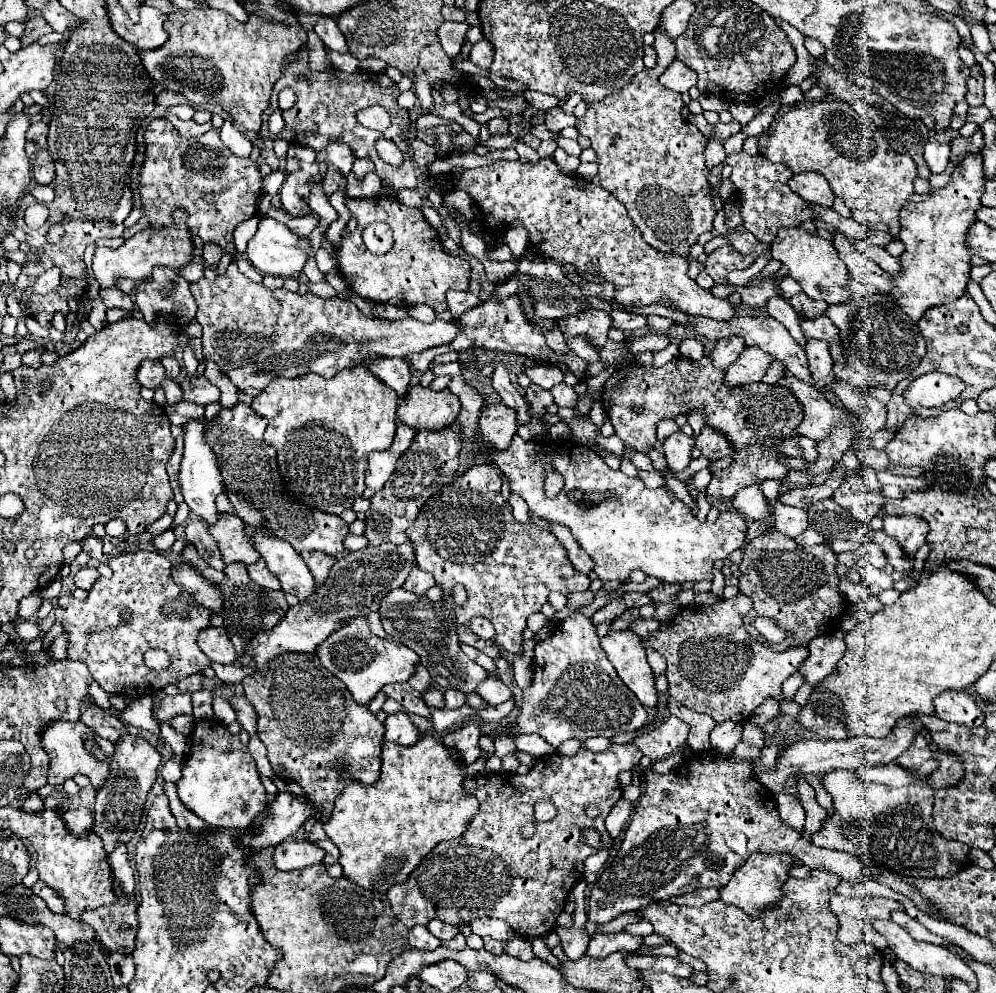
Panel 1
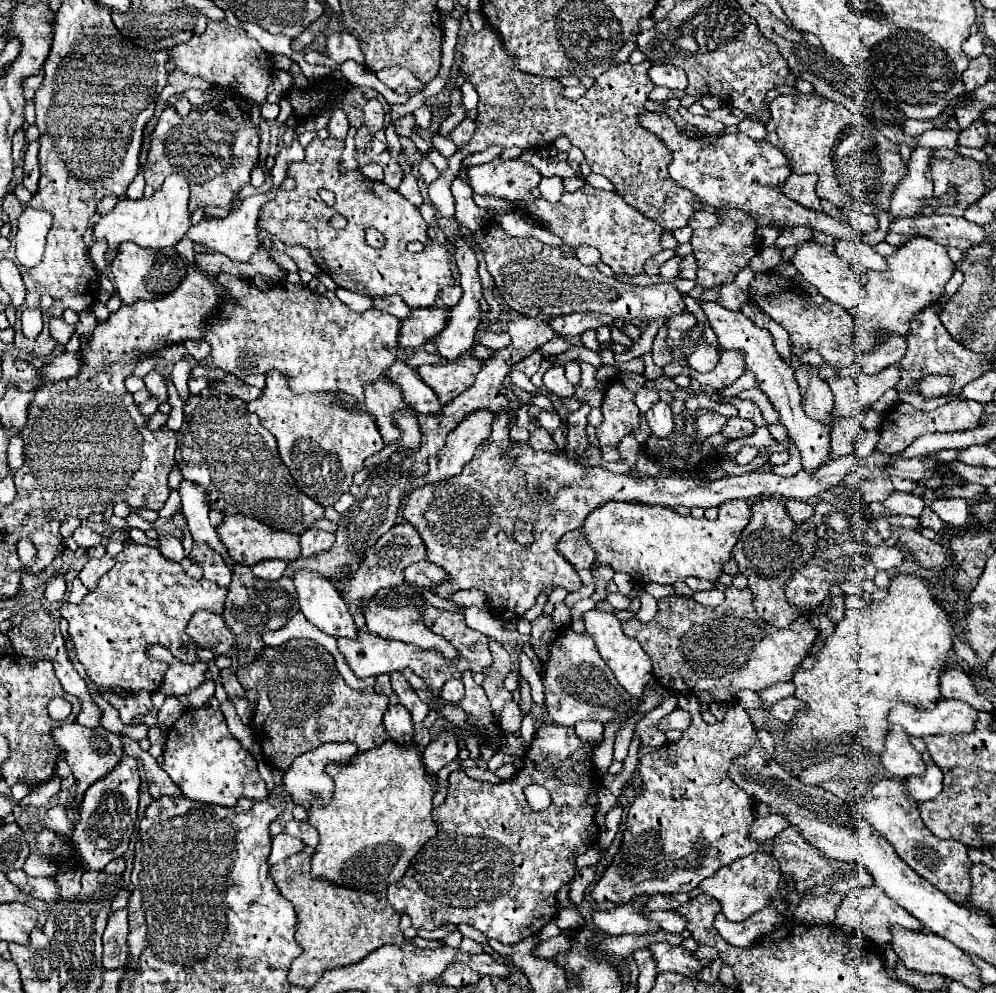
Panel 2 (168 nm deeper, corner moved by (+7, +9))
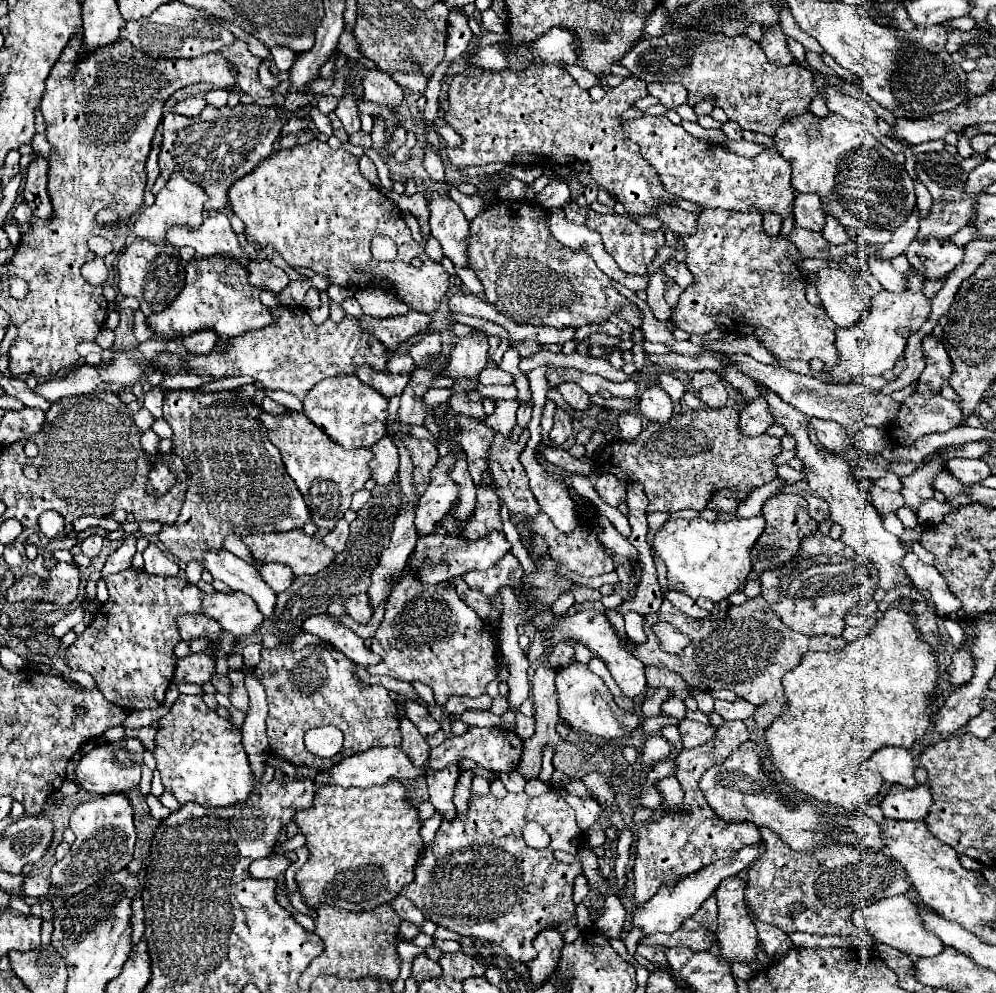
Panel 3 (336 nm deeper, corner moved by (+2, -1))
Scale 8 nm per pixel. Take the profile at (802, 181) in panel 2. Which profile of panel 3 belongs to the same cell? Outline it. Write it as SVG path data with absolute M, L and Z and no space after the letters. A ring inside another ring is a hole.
M797 193L793 203L793 221L795 221L795 227L821 231L825 227L825 213L821 209L819 195Z

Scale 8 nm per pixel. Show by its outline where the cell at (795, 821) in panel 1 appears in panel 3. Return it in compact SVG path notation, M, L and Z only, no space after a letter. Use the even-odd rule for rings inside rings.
M751 845L751 847L743 847L741 851L737 851L731 859L723 859L719 863L711 863L707 867L703 867L703 871L697 871L695 875L687 875L687 879L679 879L679 883L675 883L675 887L661 887L655 897L651 897L647 903L643 903L643 907L639 907L635 911L633 917L633 925L641 927L645 931L645 935L653 935L653 933L675 933L681 923L695 915L701 907L701 903L705 899L709 899L713 895L713 891L719 887L719 883L727 877L735 877L741 871L749 869L751 863L755 861L755 857L759 857L759 845Z

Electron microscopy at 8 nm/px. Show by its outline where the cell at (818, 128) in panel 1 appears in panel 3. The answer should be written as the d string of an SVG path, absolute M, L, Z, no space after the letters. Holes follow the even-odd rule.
M811 113L785 121L773 135L775 149L791 163L791 185L797 193L817 193L823 203L823 211L835 217L853 239L853 227L877 227L893 231L903 225L903 219L915 209L915 185L905 167L897 163L895 155L883 147L861 123L847 121L837 113L827 117L815 117Z

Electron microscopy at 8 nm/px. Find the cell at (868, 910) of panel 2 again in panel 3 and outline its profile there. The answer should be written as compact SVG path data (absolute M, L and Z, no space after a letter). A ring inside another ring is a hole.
M905 893L905 895L899 895L899 897L889 897L889 899L883 899L883 901L869 905L869 907L863 907L863 909L853 913L853 921L855 921L855 925L871 931L875 941L885 943L889 947L895 947L895 949L899 949L899 951L903 951L911 957L913 955L935 957L945 949L941 939L937 935L931 935L931 931L927 931L923 927L923 919L919 915L919 905L917 905L917 901L913 899L911 893Z

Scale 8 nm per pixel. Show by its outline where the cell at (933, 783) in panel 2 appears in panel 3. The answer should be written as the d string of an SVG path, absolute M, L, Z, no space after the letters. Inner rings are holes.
M893 785L879 803L879 807L887 819L917 821L927 817L931 803L933 799L929 793L929 785L921 785L915 789Z

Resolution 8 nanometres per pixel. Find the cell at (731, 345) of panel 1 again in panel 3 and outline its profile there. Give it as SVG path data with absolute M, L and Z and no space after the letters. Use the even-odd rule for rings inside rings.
M697 371L691 377L691 387L693 389L701 389L701 387L711 385L711 383L717 383L717 381L721 381L721 375L719 373L715 373L715 371Z

